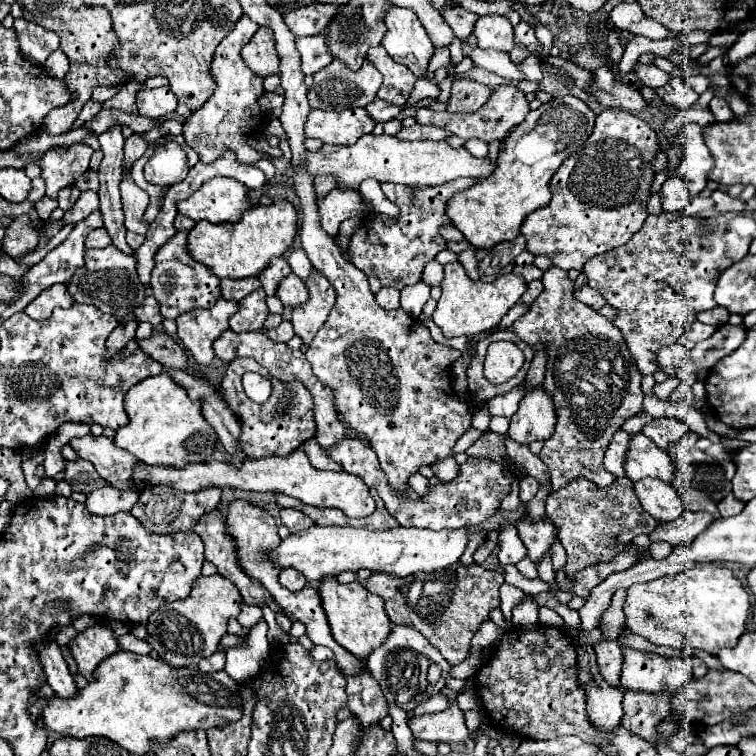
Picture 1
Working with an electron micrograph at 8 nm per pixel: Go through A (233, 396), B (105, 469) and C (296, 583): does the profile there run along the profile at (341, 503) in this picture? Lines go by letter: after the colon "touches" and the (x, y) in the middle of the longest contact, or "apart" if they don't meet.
A: touches (274, 454)
B: touches (133, 473)
C: apart

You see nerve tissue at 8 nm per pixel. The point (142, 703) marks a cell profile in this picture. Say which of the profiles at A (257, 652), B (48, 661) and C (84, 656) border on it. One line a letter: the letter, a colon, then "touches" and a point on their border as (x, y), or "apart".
A: touches (231, 676)
B: touches (68, 697)
C: touches (100, 663)

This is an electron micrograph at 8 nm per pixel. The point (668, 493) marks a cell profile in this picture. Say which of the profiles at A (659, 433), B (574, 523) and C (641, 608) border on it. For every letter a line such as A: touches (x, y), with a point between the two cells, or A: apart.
A: apart
B: touches (642, 505)
C: apart

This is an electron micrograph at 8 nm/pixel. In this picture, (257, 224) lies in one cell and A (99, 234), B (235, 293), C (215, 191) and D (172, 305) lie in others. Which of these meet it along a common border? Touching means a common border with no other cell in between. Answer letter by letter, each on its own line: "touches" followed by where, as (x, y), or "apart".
A: apart
B: touches (239, 278)
C: touches (224, 221)
D: touches (198, 261)

